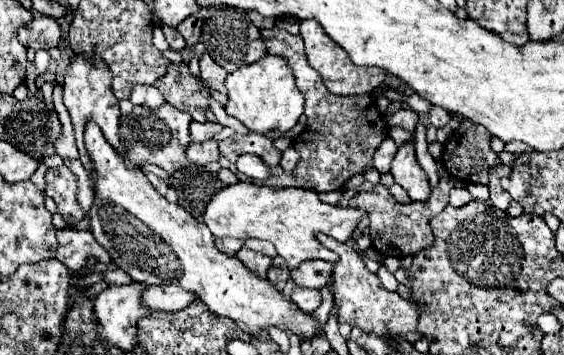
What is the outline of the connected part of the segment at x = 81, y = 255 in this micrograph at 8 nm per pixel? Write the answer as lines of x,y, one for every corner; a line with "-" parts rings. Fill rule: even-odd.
63,228
57,232
57,238
59,238
59,246
57,246
55,258
63,262
69,270
75,270
75,272
83,270
89,258
95,258
97,262
103,262
103,264
111,262
109,252
103,246
99,246
99,242
93,240
89,230
75,232
75,230

